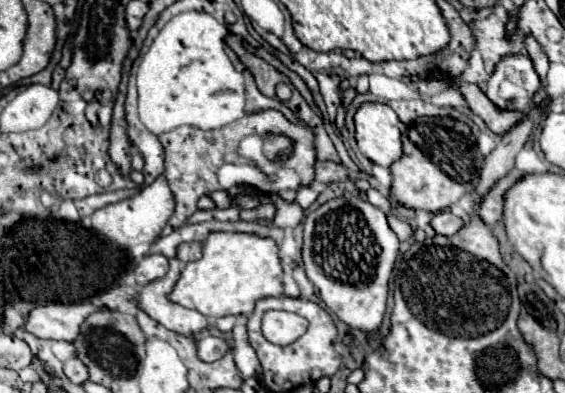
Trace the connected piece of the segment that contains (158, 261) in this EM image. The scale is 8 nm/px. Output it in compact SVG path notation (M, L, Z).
M146 255L136 265L136 281L140 285L146 285L154 279L160 279L168 271L168 259L162 255Z

